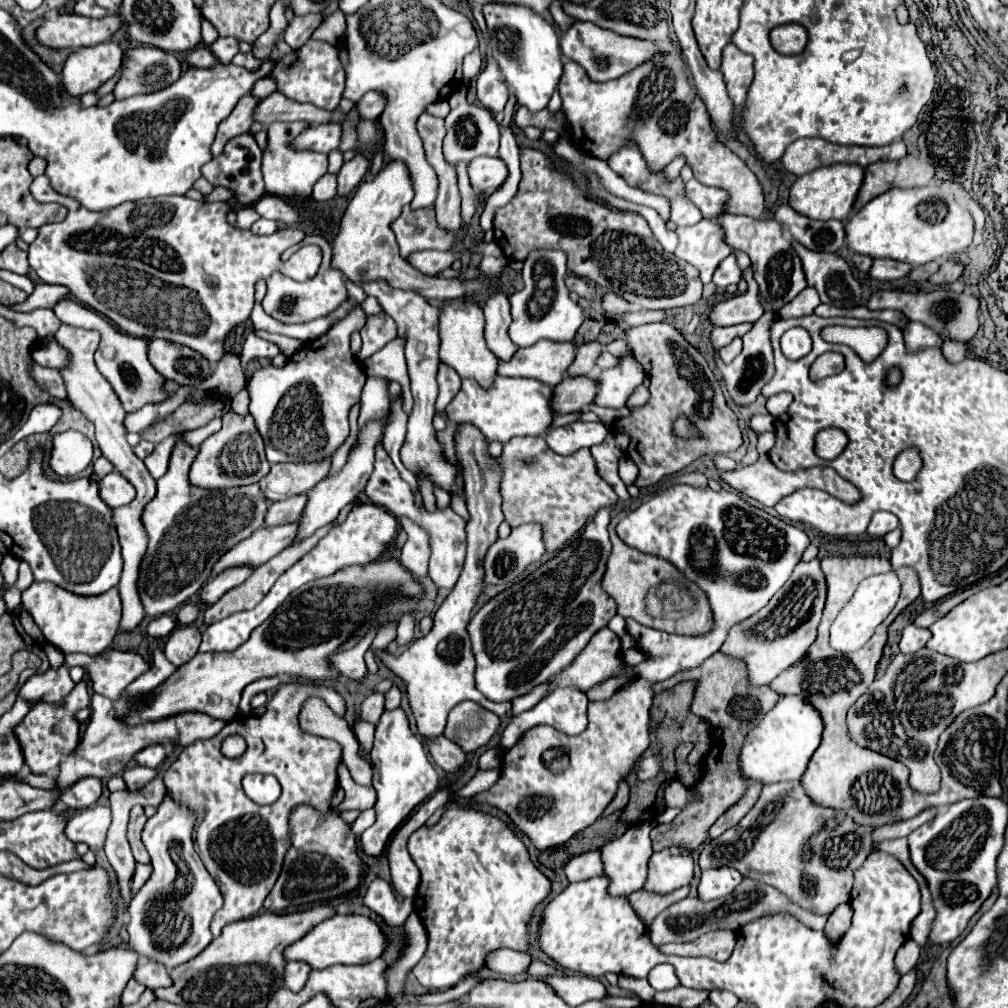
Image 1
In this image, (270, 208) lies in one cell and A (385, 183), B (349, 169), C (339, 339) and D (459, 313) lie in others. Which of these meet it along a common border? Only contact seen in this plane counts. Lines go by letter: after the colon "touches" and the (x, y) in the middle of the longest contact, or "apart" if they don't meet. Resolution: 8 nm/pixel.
A: apart
B: apart
C: apart
D: apart

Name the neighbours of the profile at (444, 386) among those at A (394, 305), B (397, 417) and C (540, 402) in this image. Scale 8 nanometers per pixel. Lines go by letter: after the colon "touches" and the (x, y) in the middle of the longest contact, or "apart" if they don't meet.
A: touches (437, 387)
B: apart
C: touches (455, 394)

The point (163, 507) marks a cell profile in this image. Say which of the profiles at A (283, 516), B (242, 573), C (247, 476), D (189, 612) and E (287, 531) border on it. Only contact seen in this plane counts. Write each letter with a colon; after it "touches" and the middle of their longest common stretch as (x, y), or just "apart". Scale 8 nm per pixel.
A: touches (265, 513)
B: touches (202, 586)
C: touches (189, 477)
D: touches (183, 604)
E: touches (234, 547)

